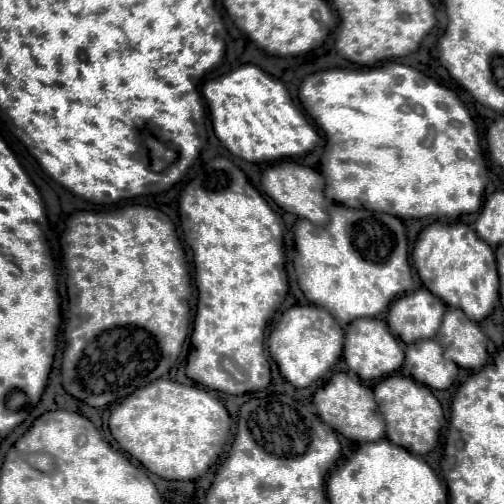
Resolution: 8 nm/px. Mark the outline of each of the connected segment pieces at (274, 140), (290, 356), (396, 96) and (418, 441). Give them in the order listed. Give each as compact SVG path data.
M243 64L237 70L209 80L201 88L211 114L215 136L233 154L247 162L293 160L311 152L319 140L319 132L309 118L293 104L285 84L253 64Z
M291 306L283 312L281 320L269 336L269 352L279 364L281 374L295 388L307 388L319 380L341 356L343 350L343 328L335 318L319 306Z
M390 61L372 68L331 68L321 70L321 72L309 74L303 80L301 90L299 90L299 100L301 100L303 108L305 108L305 112L315 120L315 124L321 128L321 132L327 138L319 167L322 176L326 180L325 196L329 200L345 204L345 206L355 206L355 208L361 206L361 208L367 208L367 210L379 210L379 212L395 214L401 220L429 218L429 216L456 220L462 214L471 214L471 212L477 212L481 208L481 198L483 198L483 190L485 190L485 181L482 174L486 170L486 160L479 144L475 122L469 116L469 112L465 110L465 104L455 96L453 90L437 84L433 78L429 78L423 72L419 72L417 68Z
M393 374L375 385L373 394L375 402L379 406L379 412L385 418L387 438L391 442L411 450L417 456L425 456L427 452L433 450L433 446L439 438L443 408L427 386L423 386L421 382L415 382L415 378L411 378L407 374Z

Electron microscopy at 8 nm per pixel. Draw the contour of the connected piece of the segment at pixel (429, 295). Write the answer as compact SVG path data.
M419 288L411 294L397 298L387 314L389 330L399 336L405 344L411 344L419 338L435 338L445 304L427 288Z

